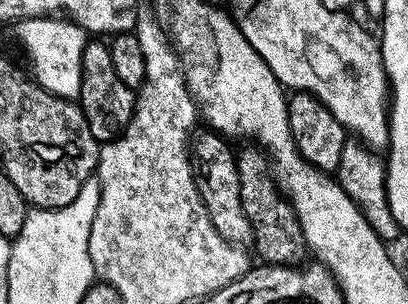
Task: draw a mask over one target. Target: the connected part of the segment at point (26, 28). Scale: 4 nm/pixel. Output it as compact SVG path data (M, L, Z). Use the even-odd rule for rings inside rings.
M42 17L23 19L16 24L17 39L33 66L32 78L43 90L58 95L59 98L80 100L81 62L83 49L87 42L87 33L78 23L65 17Z

